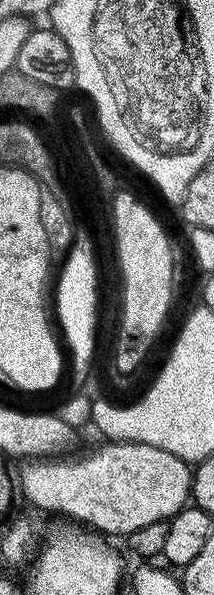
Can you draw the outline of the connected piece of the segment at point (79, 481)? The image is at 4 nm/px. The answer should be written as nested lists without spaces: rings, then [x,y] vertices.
[[[103,442],[100,448],[95,448],[84,456],[75,456],[72,460],[63,459],[67,458],[28,459],[19,476],[17,472],[17,484],[18,487],[19,484],[23,487],[24,498],[47,512],[60,512],[63,516],[72,516],[73,519],[80,520],[75,521],[80,525],[108,537],[126,538],[133,534],[133,530],[141,530],[141,526],[149,526],[162,520],[170,521],[182,508],[188,507],[191,500],[192,465],[169,454],[169,450],[161,450],[157,446]]]

